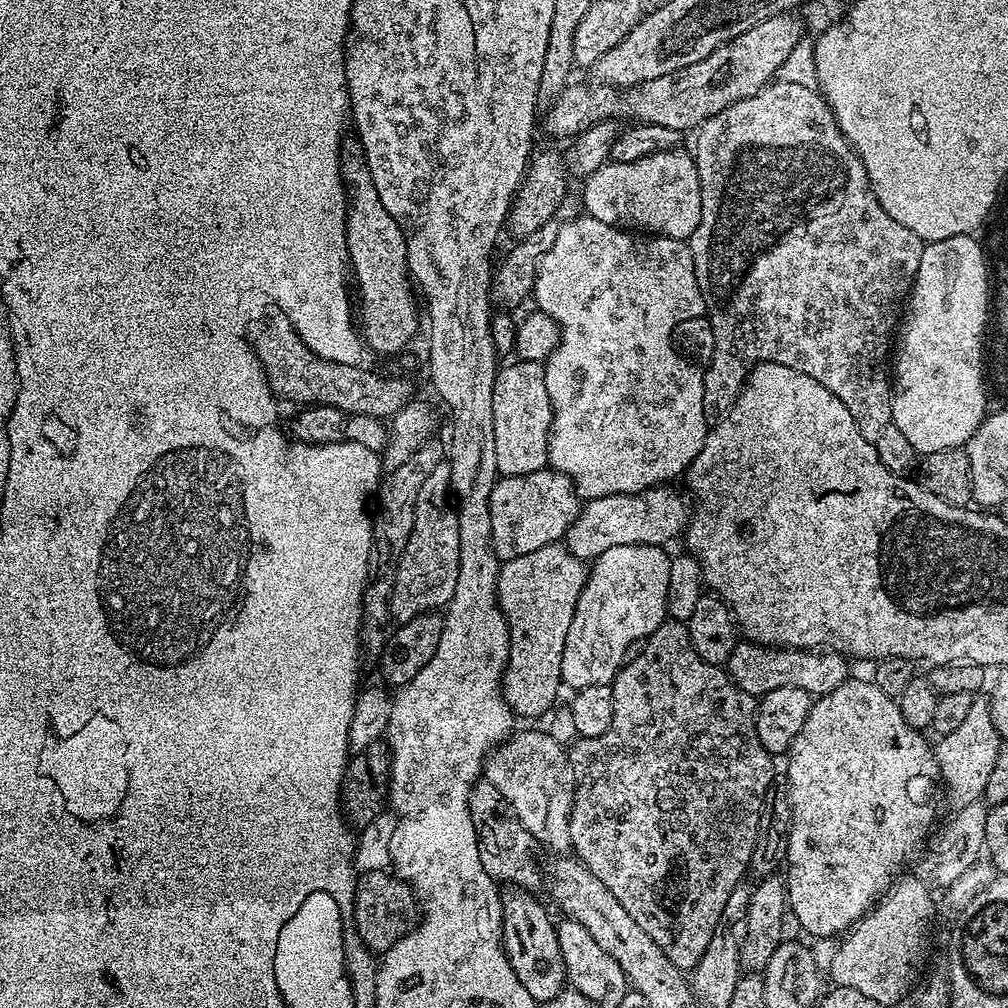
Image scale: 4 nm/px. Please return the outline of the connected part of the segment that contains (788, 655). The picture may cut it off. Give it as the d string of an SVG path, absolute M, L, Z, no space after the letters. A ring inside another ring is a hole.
M737 642L730 654L726 671L732 683L737 684L746 694L762 697L770 690L782 690L782 686L798 686L813 698L838 690L849 679L849 661L839 652L827 650L805 650L803 648L769 648L766 644Z

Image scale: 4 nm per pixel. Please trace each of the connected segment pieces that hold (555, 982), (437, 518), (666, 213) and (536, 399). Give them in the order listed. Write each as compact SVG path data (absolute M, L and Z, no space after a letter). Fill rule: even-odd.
M508 886L500 893L502 902L502 942L504 953L514 966L518 982L530 993L537 1005L550 1002L550 998L560 995L566 987L568 975L562 962L562 950L558 946L556 924L548 917L548 912L535 900L526 888Z
M441 462L427 476L419 491L409 542L397 562L391 598L391 619L397 625L448 605L458 582L459 549L458 518L452 497L450 466Z
M676 151L651 152L629 164L609 162L594 170L583 181L583 211L616 228L687 242L701 214L700 183L695 159Z
M517 359L516 364L508 364L499 369L494 382L494 462L496 470L500 476L517 476L518 474L534 474L542 470L548 464L548 435L551 432L552 406L550 395L546 390L546 380L544 378L545 365L541 362L530 362L529 360Z

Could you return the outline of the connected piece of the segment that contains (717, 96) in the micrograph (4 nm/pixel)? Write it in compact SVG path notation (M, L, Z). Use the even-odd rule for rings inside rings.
M781 14L763 20L758 26L750 26L746 34L738 34L738 38L718 45L710 54L706 54L706 58L690 62L690 66L682 66L682 70L662 74L662 78L647 80L632 88L621 90L614 84L603 82L572 82L547 105L548 113L542 116L544 132L556 140L567 141L598 122L622 119L624 122L666 126L681 134L687 133L687 128L695 130L702 122L706 122L706 118L726 110L726 106L734 106L734 102L742 102L742 98L750 98L750 94L772 83L782 62L802 39L801 21L791 20L790 17Z

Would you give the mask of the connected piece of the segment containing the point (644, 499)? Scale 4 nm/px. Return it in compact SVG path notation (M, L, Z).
M657 486L641 492L619 492L589 500L581 507L578 518L574 518L574 522L568 527L568 532L565 533L562 543L565 548L570 550L570 554L574 554L574 558L585 562L596 560L602 554L606 554L606 550L610 550L614 546L667 545L667 540L672 540L680 531L680 535L685 531L686 525L689 523L689 521L687 522L688 516L690 520L690 508L688 512L688 504L684 501L685 493L681 492L675 492L672 486Z

